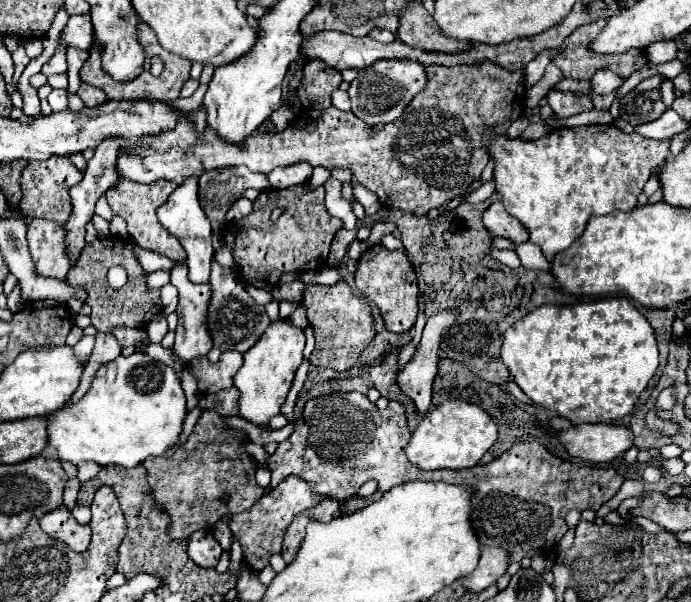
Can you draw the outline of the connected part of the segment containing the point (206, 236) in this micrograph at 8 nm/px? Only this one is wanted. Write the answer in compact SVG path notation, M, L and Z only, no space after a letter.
M185 178L185 182L181 182L171 196L167 198L167 202L157 210L159 222L179 238L181 246L187 252L187 264L189 264L189 280L195 284L203 284L209 282L209 266L211 266L211 258L213 258L213 246L211 246L211 224L199 204L197 198L197 178Z

